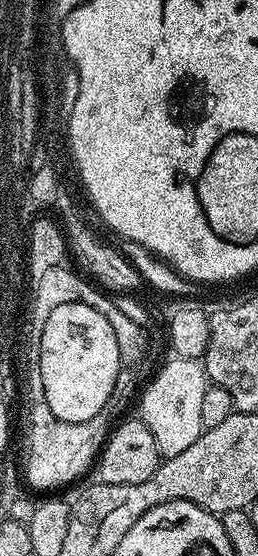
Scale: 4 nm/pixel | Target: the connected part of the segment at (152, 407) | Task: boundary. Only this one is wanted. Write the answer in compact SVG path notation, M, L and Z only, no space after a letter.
M172 359L172 362L153 379L148 390L140 397L139 420L154 435L161 458L173 457L186 451L204 429L202 423L202 395L208 390L210 382L204 366L196 359Z

